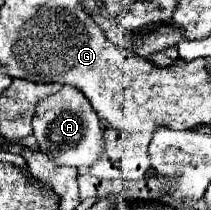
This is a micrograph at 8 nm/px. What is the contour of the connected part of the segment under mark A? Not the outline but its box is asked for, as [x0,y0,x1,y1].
[32,87,104,167]

